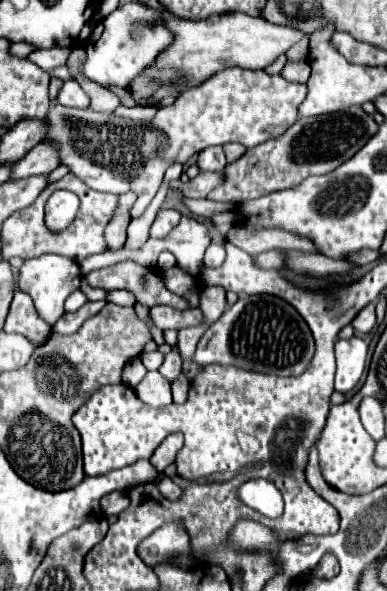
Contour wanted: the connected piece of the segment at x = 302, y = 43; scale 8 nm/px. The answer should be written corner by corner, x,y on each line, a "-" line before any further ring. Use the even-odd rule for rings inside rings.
304,37
297,44
292,46
287,52
287,59
293,61
306,60
308,55
308,37

